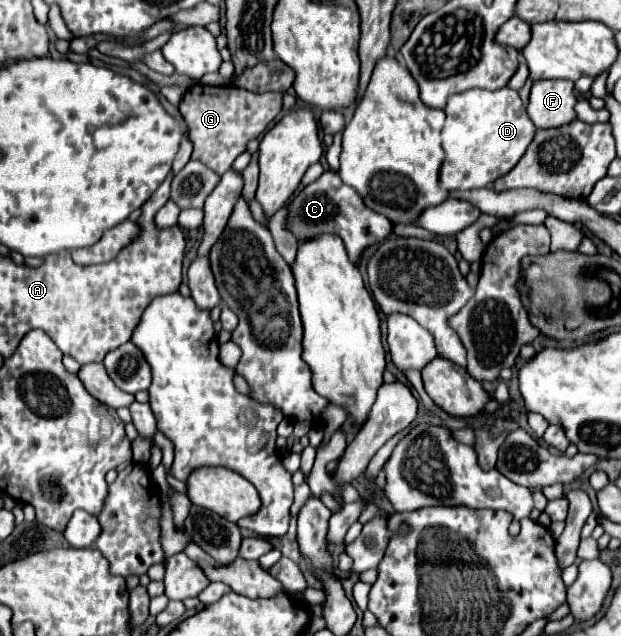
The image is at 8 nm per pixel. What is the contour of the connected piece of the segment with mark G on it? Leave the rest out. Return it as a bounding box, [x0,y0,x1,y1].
[179,85,283,175]

